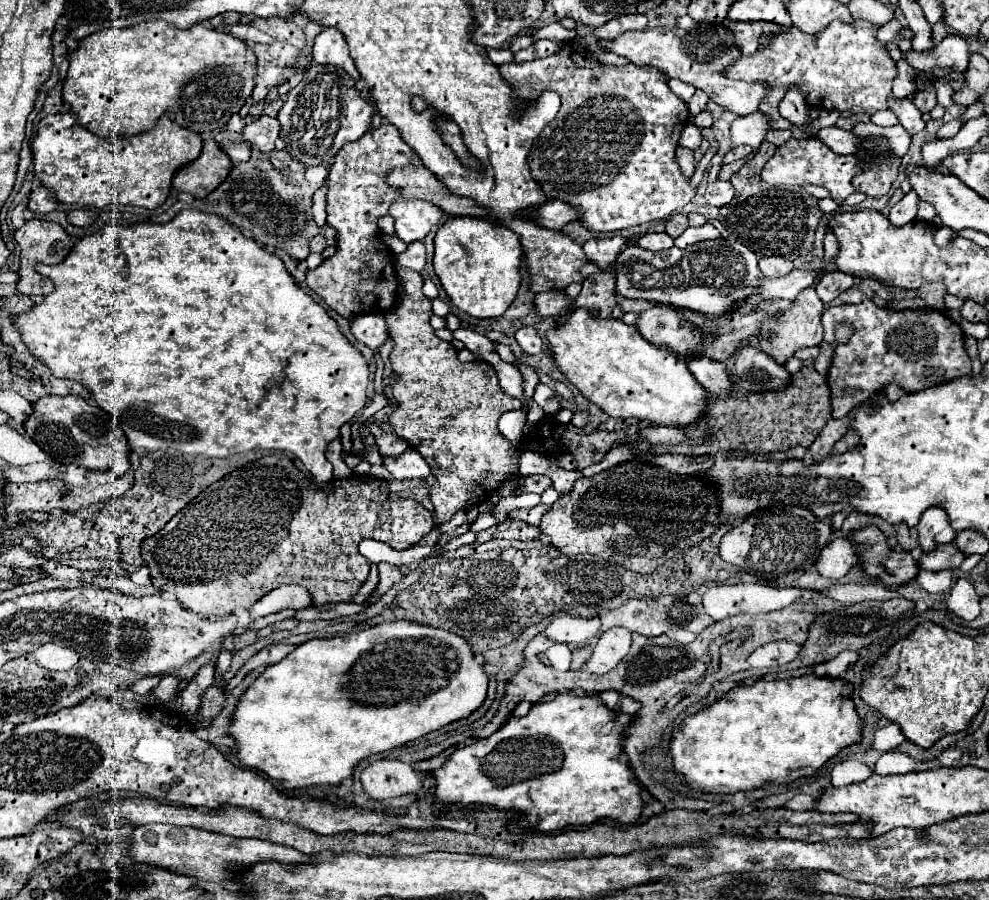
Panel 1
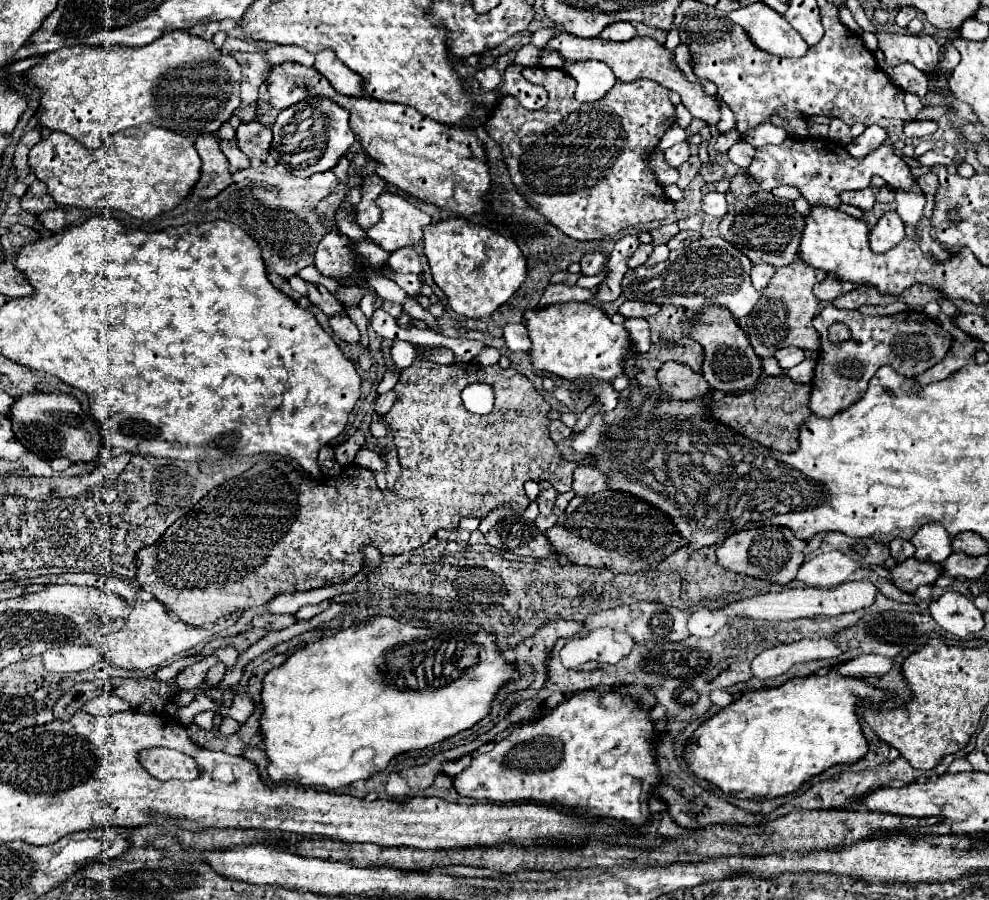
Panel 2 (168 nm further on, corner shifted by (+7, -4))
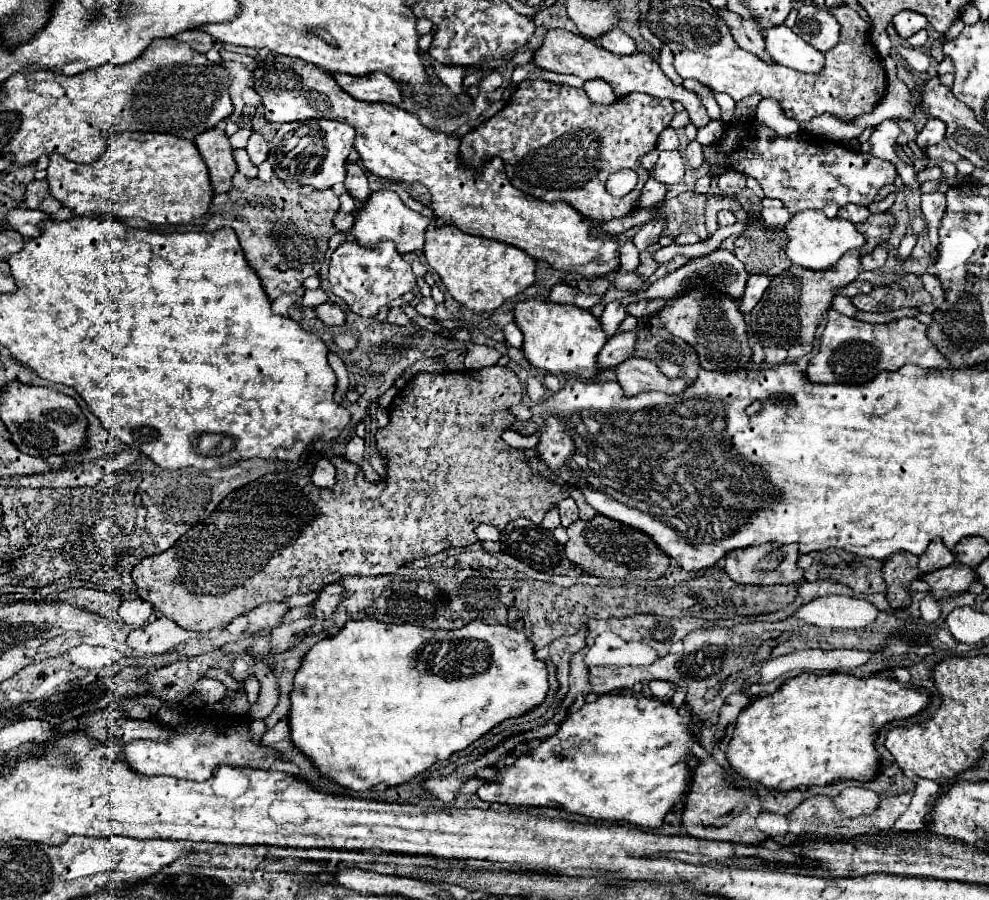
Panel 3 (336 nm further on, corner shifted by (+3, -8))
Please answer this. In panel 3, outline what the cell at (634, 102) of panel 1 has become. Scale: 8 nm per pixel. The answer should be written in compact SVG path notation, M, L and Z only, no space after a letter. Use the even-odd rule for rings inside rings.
M540 78L524 80L518 84L516 94L508 100L508 104L498 114L494 114L486 124L478 126L476 130L468 132L462 138L460 148L462 148L464 162L472 164L474 168L492 156L502 158L504 168L510 174L512 186L516 186L524 194L530 194L538 200L548 202L548 204L568 202L576 212L580 212L586 220L590 220L594 224L592 236L604 238L602 224L606 224L614 218L628 216L638 210L640 194L648 180L648 172L638 166L638 158L656 148L658 134L670 126L674 114L676 112L672 108L672 100L660 100L660 98L654 98L654 96L648 96L642 92L634 92L634 94L618 98L616 102L612 102L608 106L600 106L600 104L588 102L582 88L560 86L560 84L540 80ZM624 168L636 170L638 184L630 194L626 194L622 198L614 198L612 194L606 192L606 180L610 174L620 172Z

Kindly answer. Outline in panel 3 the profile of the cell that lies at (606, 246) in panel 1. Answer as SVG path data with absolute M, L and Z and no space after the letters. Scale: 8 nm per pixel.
M582 278L578 282L578 290L584 294L604 294L610 286L608 278Z

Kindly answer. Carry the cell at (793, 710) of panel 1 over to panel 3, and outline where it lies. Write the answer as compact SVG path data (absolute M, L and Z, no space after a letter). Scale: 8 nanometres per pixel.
M800 674L790 678L774 694L754 698L752 704L740 712L726 748L726 760L738 778L762 784L766 790L774 792L788 792L800 786L808 788L814 784L824 786L840 778L870 780L878 772L880 762L880 754L874 750L876 732L886 722L906 720L918 714L928 702L930 696L924 688L912 688L880 676L856 678L850 674Z

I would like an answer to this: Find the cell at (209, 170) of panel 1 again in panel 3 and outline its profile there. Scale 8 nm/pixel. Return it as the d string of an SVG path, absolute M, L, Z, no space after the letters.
M208 130L194 140L196 148L200 150L208 170L210 170L210 184L214 194L224 194L232 188L232 176L236 172L236 162L232 160L232 146L224 130Z

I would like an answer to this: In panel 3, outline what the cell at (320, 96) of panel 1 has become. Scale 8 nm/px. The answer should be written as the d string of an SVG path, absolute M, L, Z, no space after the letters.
M298 120L292 124L282 124L270 142L270 162L274 172L284 182L310 184L318 190L332 188L344 182L346 158L354 146L356 132L350 124L338 120Z

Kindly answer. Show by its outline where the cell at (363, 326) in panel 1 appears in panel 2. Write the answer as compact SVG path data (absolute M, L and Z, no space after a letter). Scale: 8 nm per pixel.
M338 314L330 318L330 328L334 330L334 334L346 342L358 342L360 340L360 332L354 326L354 322L346 316L346 314Z

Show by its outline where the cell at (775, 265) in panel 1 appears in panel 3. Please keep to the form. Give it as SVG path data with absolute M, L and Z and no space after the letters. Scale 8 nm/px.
M756 274L756 276L750 276L748 278L748 284L746 284L746 292L744 292L744 298L740 300L740 310L742 312L750 312L758 300L762 298L764 290L770 286L770 276L764 276L764 274Z

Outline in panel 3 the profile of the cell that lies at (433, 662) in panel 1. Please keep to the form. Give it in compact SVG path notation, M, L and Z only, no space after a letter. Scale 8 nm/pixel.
M348 620L346 626L332 638L326 638L312 646L306 656L300 662L300 668L294 676L294 686L290 692L290 712L288 712L288 726L290 726L290 738L292 744L310 760L310 764L320 772L322 778L336 782L344 790L352 792L366 792L372 790L378 784L386 786L398 786L412 776L424 772L434 762L446 760L450 754L464 750L474 740L478 740L482 734L486 734L490 728L500 724L506 718L522 716L524 712L532 710L534 706L542 704L548 692L548 680L546 680L546 664L540 662L534 656L534 646L526 640L526 636L520 630L512 630L508 626L500 624L484 624L484 622L470 622L458 630L428 630L418 628L412 624L386 624L376 620Z

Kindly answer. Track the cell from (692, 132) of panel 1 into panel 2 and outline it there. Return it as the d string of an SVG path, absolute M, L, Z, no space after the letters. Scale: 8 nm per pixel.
M680 142L664 152L664 160L672 168L680 168L688 160L688 156L690 156L690 146L686 142Z

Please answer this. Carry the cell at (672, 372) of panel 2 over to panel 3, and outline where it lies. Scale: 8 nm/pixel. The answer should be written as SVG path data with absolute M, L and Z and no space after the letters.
M632 358L622 362L616 368L616 376L626 396L636 396L650 390L658 390L664 394L682 394L688 388L686 378L670 380L656 368L654 362L644 358Z

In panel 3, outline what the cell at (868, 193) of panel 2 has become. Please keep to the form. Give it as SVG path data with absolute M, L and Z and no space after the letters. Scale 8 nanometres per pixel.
M848 204L848 206L842 206L840 208L840 214L838 214L840 218L846 218L846 220L850 220L850 222L854 222L854 224L858 224L858 222L864 222L868 216L870 216L870 210L866 208L866 206L856 206L856 204Z

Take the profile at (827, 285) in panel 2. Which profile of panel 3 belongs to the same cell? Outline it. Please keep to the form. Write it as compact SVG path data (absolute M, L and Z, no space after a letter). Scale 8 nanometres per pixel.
M854 280L854 282L850 282L848 286L840 288L838 292L840 292L842 296L852 298L852 296L856 296L856 294L866 294L866 292L870 292L870 290L872 290L872 284L870 284L870 282L864 282L864 280Z

